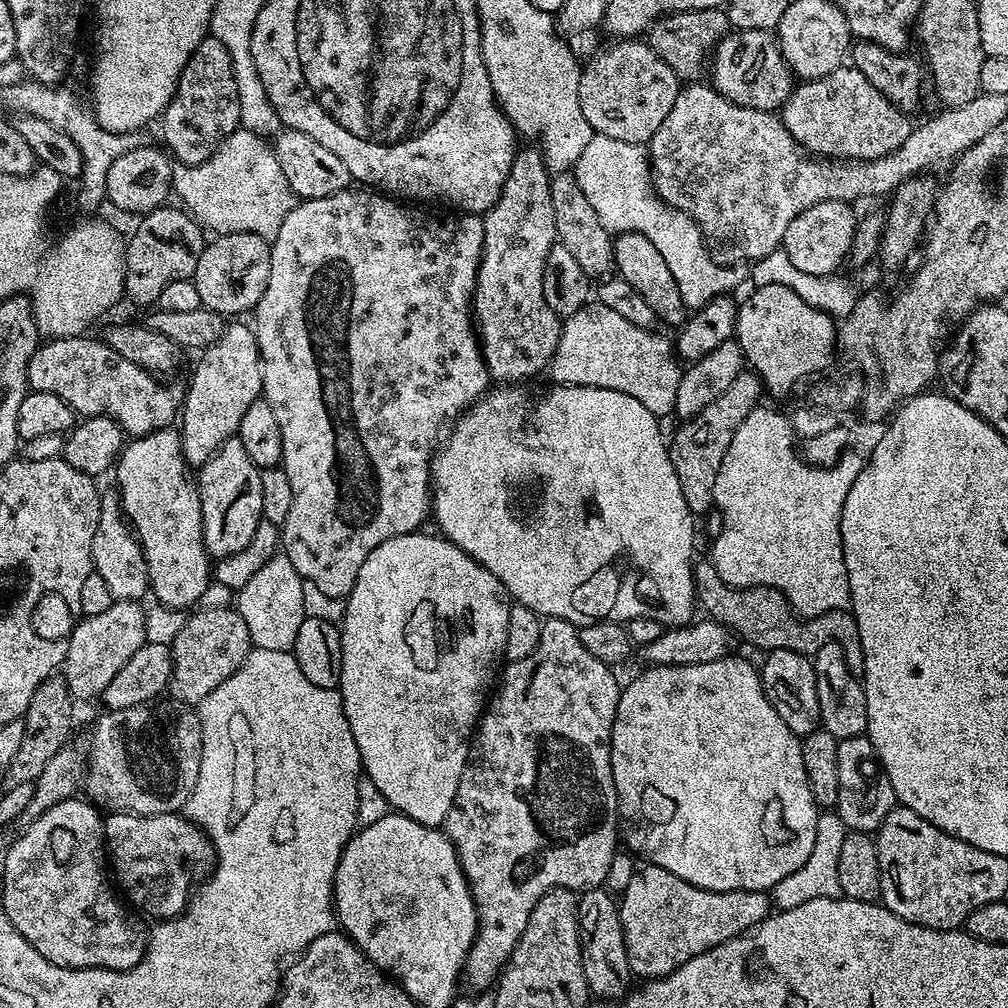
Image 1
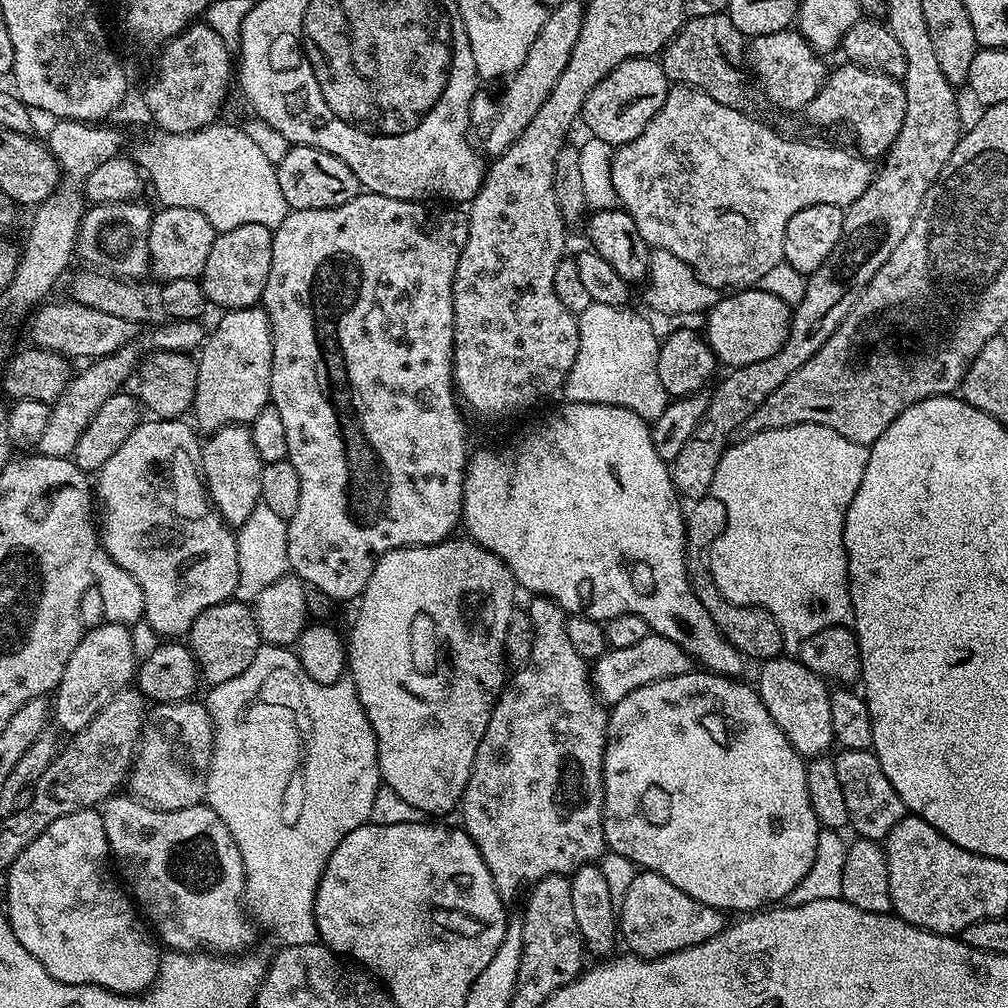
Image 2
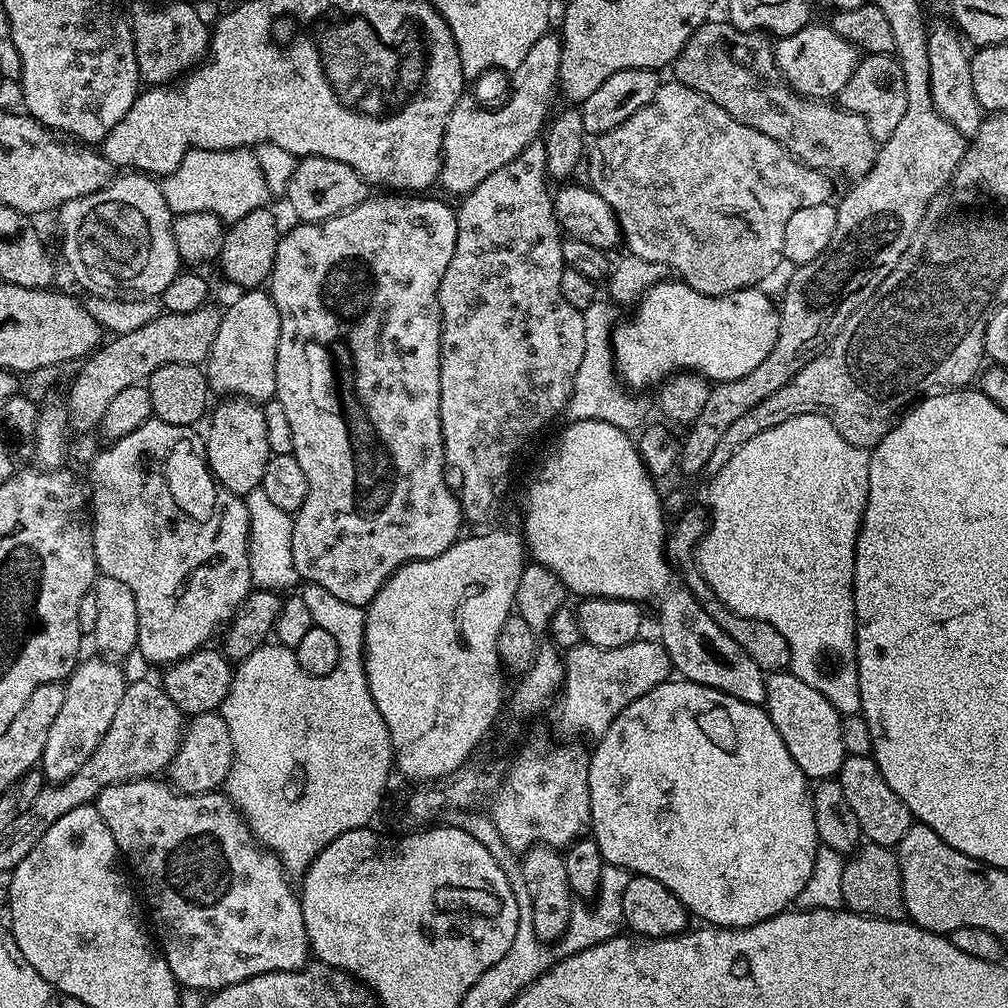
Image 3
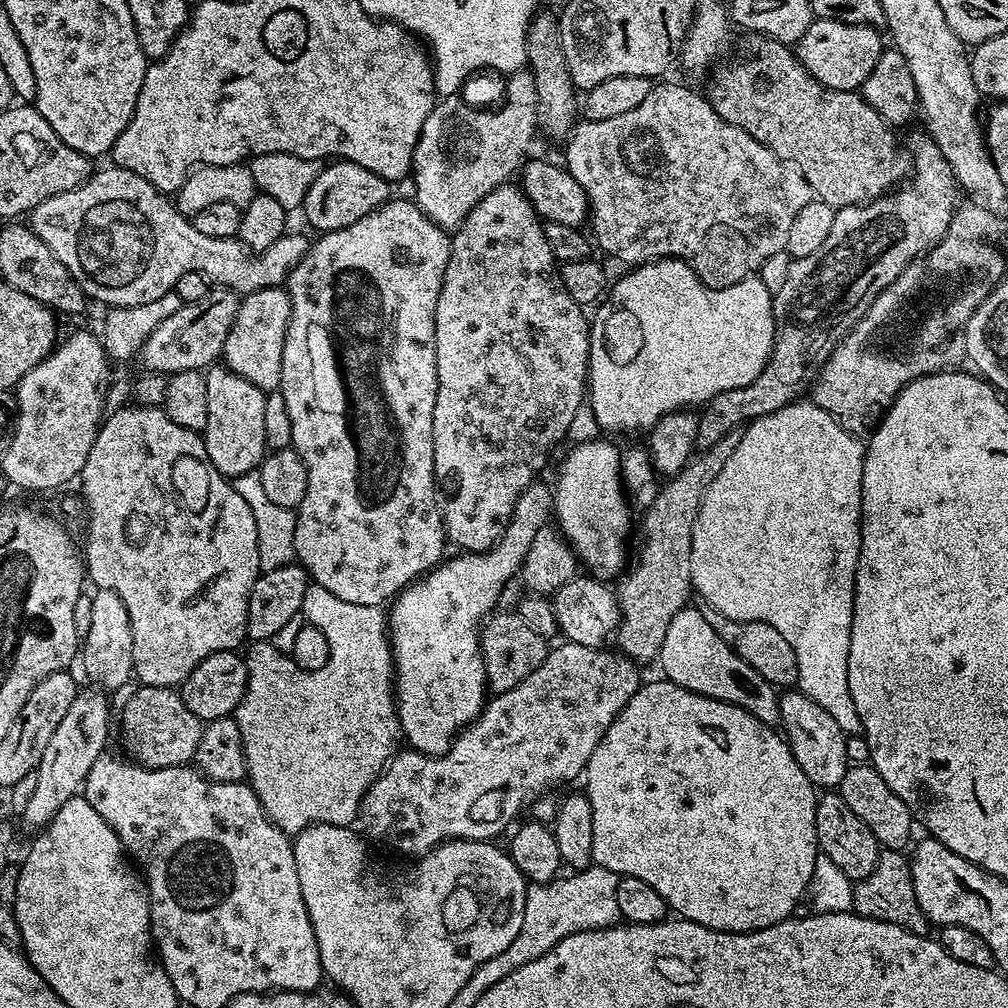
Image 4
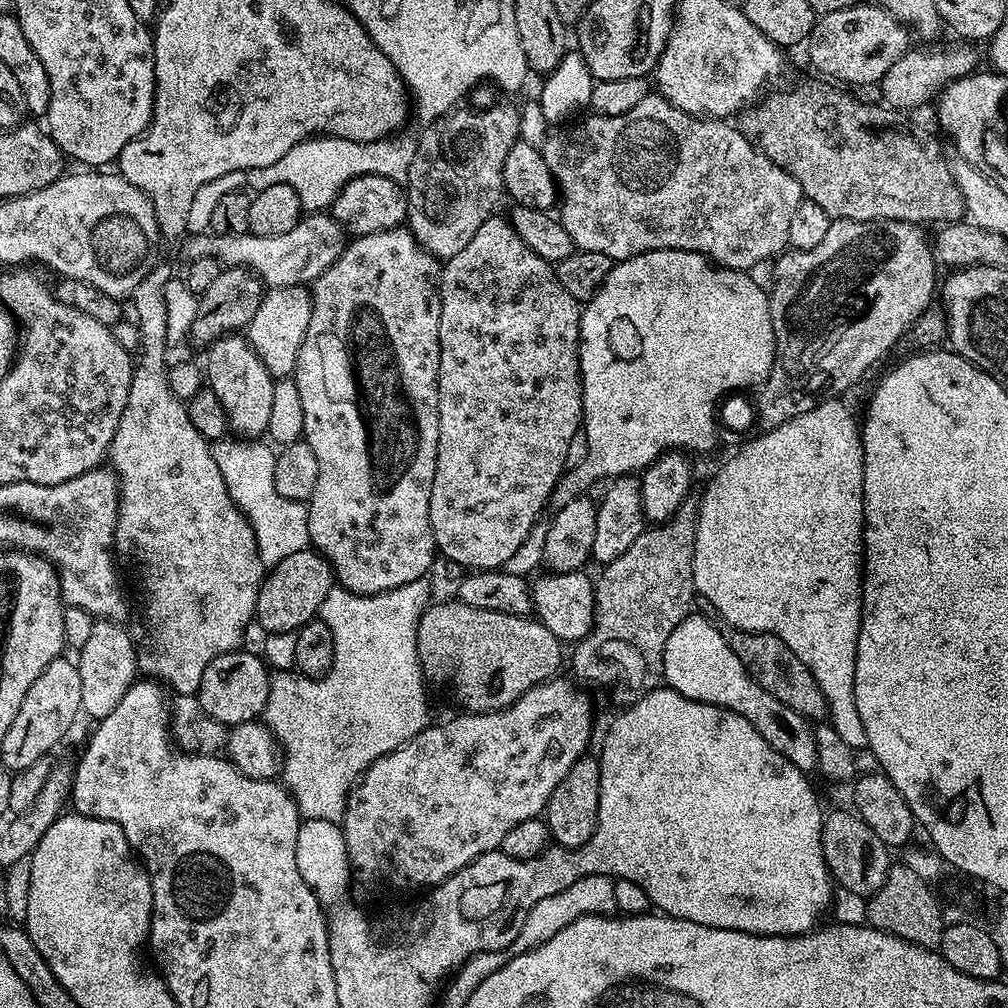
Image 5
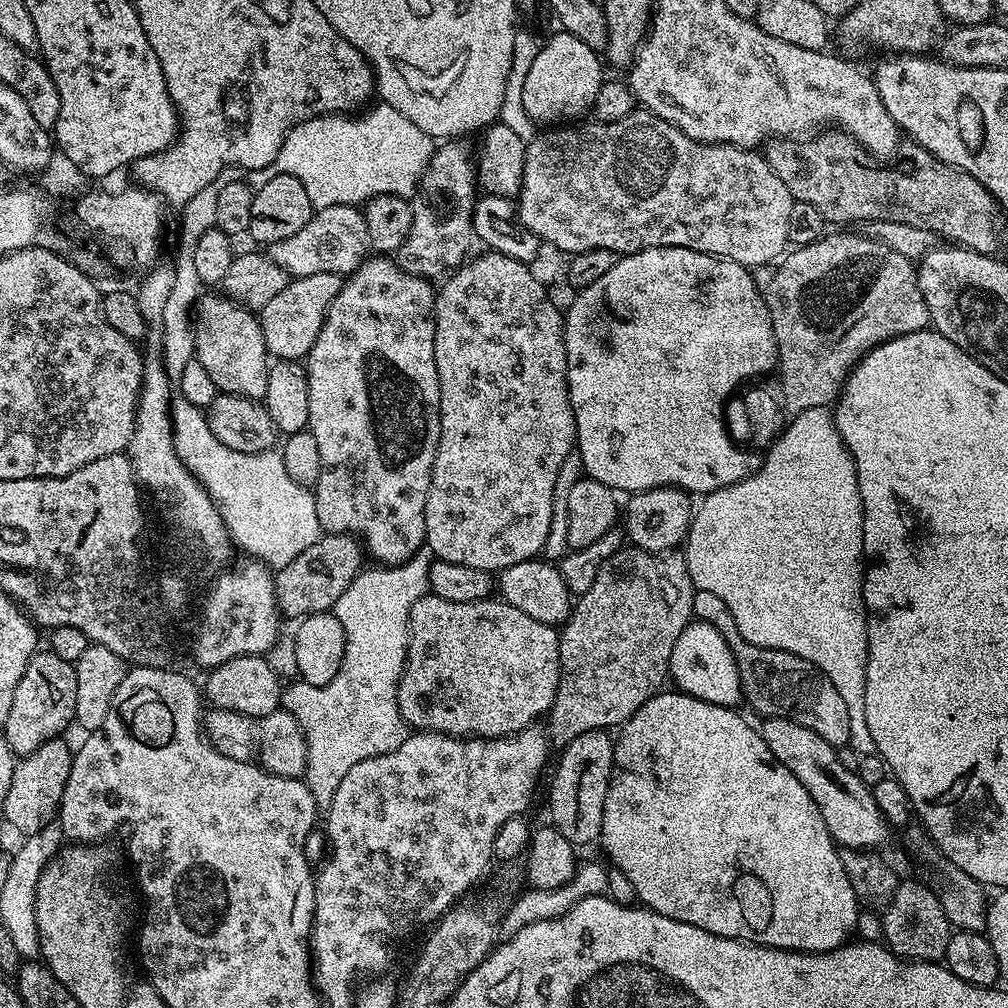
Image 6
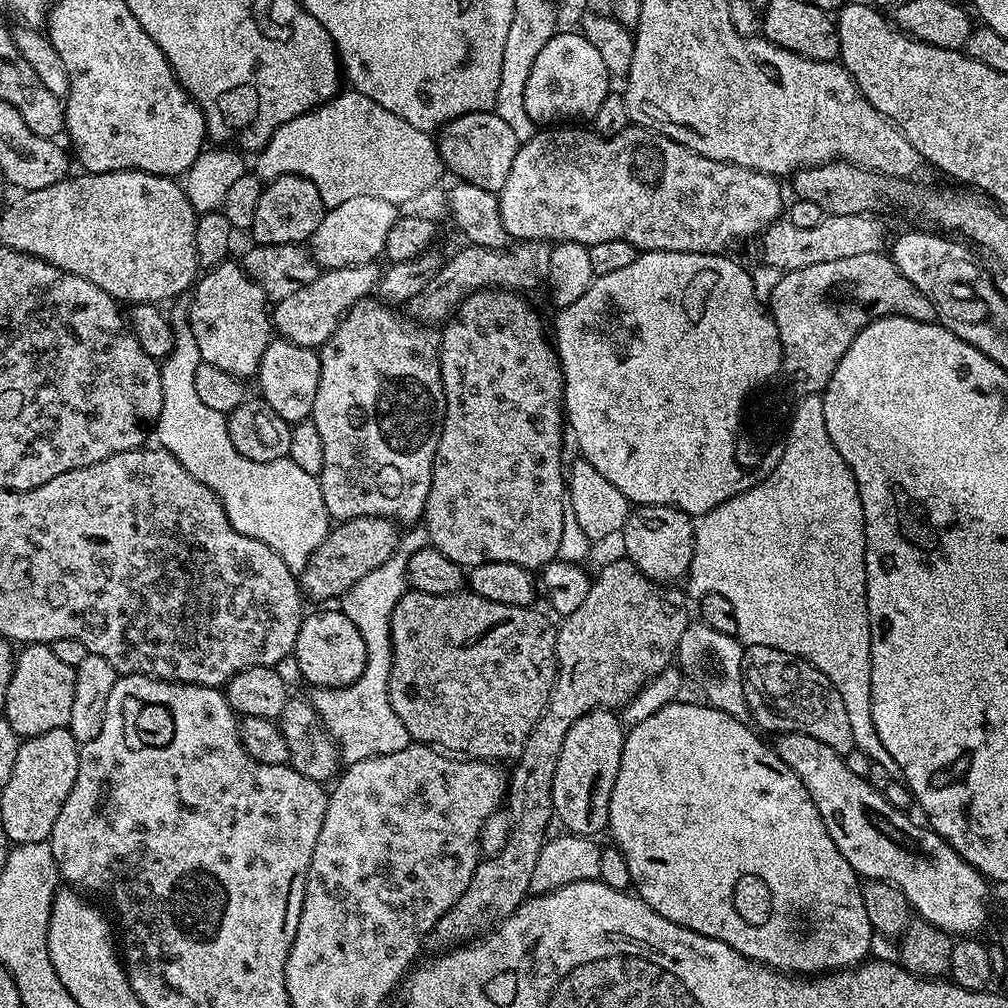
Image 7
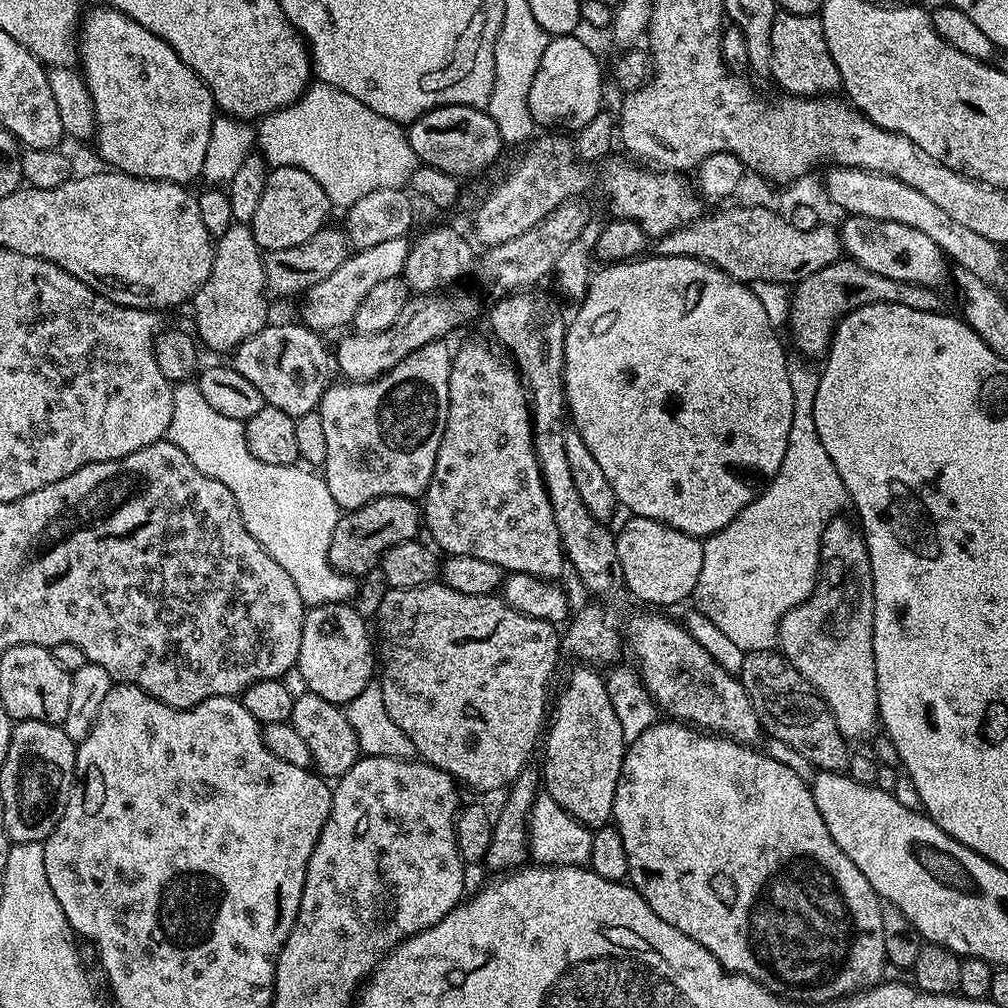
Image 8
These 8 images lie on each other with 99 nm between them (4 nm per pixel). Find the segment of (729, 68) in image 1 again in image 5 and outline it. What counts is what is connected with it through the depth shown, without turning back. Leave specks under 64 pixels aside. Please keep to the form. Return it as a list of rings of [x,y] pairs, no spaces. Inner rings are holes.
[[[858,2],[846,10],[834,10],[817,19],[806,41],[808,60],[824,78],[841,80],[836,81],[841,85],[876,86],[886,70],[890,70],[890,66],[894,66],[894,62],[898,62],[898,58],[902,58],[910,50],[908,36],[910,37],[908,25],[901,24],[898,18],[894,18],[894,14],[878,7],[875,2]]]

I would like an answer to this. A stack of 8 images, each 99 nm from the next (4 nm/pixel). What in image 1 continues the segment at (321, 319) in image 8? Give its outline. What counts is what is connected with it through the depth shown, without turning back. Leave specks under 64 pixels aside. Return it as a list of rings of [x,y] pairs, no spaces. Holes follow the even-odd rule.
[[[232,322],[209,348],[199,353],[200,361],[192,372],[192,381],[186,384],[182,415],[178,420],[180,445],[184,461],[199,470],[205,462],[227,442],[235,437],[242,417],[250,405],[261,399],[262,366],[255,331],[244,324]]]

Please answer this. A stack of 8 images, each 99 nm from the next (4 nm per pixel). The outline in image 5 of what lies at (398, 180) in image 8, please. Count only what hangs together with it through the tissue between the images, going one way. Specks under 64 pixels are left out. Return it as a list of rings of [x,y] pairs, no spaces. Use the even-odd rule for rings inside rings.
[[[397,135],[391,142],[387,139],[354,142],[337,136],[313,136],[294,146],[294,150],[282,154],[278,162],[261,168],[251,168],[246,173],[246,184],[253,193],[266,190],[266,186],[290,186],[298,194],[301,209],[305,213],[316,214],[335,202],[336,195],[343,190],[349,180],[366,174],[393,178],[407,177],[408,167],[416,153],[417,141],[404,135]]]

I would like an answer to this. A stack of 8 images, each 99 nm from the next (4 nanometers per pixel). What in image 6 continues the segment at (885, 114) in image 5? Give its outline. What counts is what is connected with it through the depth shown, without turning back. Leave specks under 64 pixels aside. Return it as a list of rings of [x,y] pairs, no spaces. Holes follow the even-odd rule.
[[[824,130],[807,138],[773,138],[763,145],[762,155],[768,165],[786,182],[793,201],[810,202],[824,215],[829,225],[856,226],[865,222],[902,222],[906,226],[918,226],[918,230],[930,230],[944,242],[953,242],[961,248],[975,252],[995,253],[1000,244],[1000,232],[996,229],[996,199],[966,170],[942,162],[924,148],[913,147],[908,156],[908,169],[891,168],[868,152],[851,134],[839,130]]]

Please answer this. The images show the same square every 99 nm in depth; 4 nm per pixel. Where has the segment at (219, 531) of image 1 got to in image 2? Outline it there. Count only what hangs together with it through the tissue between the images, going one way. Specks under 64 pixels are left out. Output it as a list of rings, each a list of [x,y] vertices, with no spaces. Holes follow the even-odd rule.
[[[231,424],[211,433],[203,441],[200,463],[208,489],[208,499],[212,507],[220,513],[224,523],[239,526],[246,522],[246,518],[250,518],[250,510],[254,510],[254,506],[261,503],[260,475],[264,469],[258,450],[254,450],[251,427]]]

